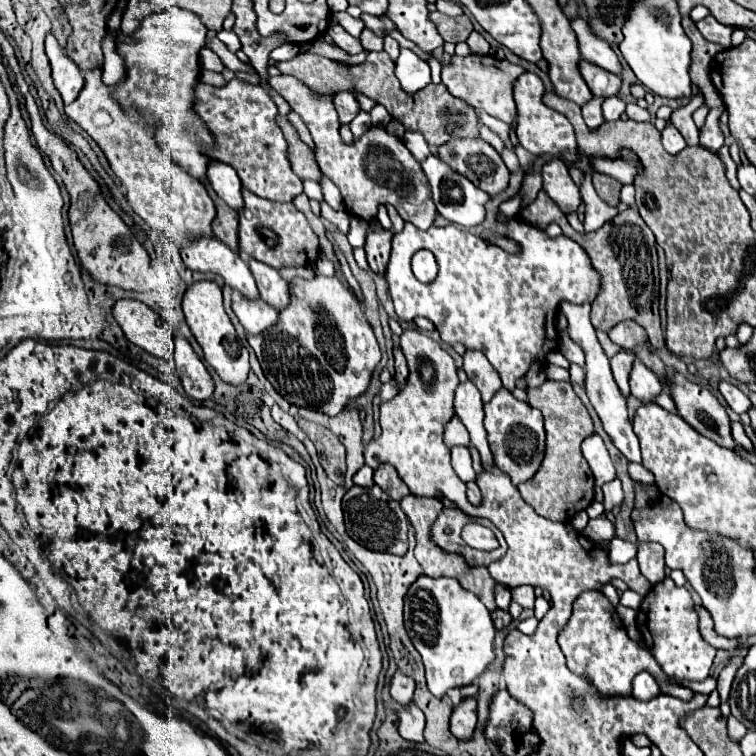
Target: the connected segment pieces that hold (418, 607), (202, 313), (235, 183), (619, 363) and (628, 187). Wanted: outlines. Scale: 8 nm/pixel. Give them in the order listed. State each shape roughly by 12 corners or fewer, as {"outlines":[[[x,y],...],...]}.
{"outlines":[[[420,576],[404,626],[434,696],[494,660],[486,606],[452,578]],[[214,282],[188,286],[182,310],[204,360],[244,384],[248,350]],[[210,160],[206,170],[214,192],[234,210],[244,206],[234,168]],[[620,350],[610,358],[614,380],[630,396],[628,376],[634,354]],[[624,184],[620,200],[630,208],[636,207],[634,184]]]}

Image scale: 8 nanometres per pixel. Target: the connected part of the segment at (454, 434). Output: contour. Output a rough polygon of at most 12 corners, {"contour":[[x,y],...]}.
{"contour":[[458,416],[446,426],[446,446],[468,446],[468,430],[460,430]]}

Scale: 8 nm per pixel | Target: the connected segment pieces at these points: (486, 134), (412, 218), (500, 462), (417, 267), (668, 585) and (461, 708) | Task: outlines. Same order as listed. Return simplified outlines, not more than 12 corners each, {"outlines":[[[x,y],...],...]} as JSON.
{"outlines":[[[480,126],[480,138],[496,152],[504,150],[504,142],[486,126]],[[270,86],[304,120],[320,170],[366,222],[392,204],[420,230],[438,210],[404,142],[370,126],[340,138],[332,96]],[[506,388],[484,404],[494,462],[518,486],[544,458],[542,412]],[[428,250],[414,254],[412,272],[420,282],[436,278],[436,260]],[[672,578],[642,600],[638,630],[668,676],[706,680],[716,650]],[[476,700],[454,706],[450,732],[468,740],[476,728]]]}

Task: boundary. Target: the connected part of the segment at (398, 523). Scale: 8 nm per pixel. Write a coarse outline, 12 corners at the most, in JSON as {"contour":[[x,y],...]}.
{"contour":[[380,486],[342,498],[346,532],[364,548],[408,552],[406,514]]}

